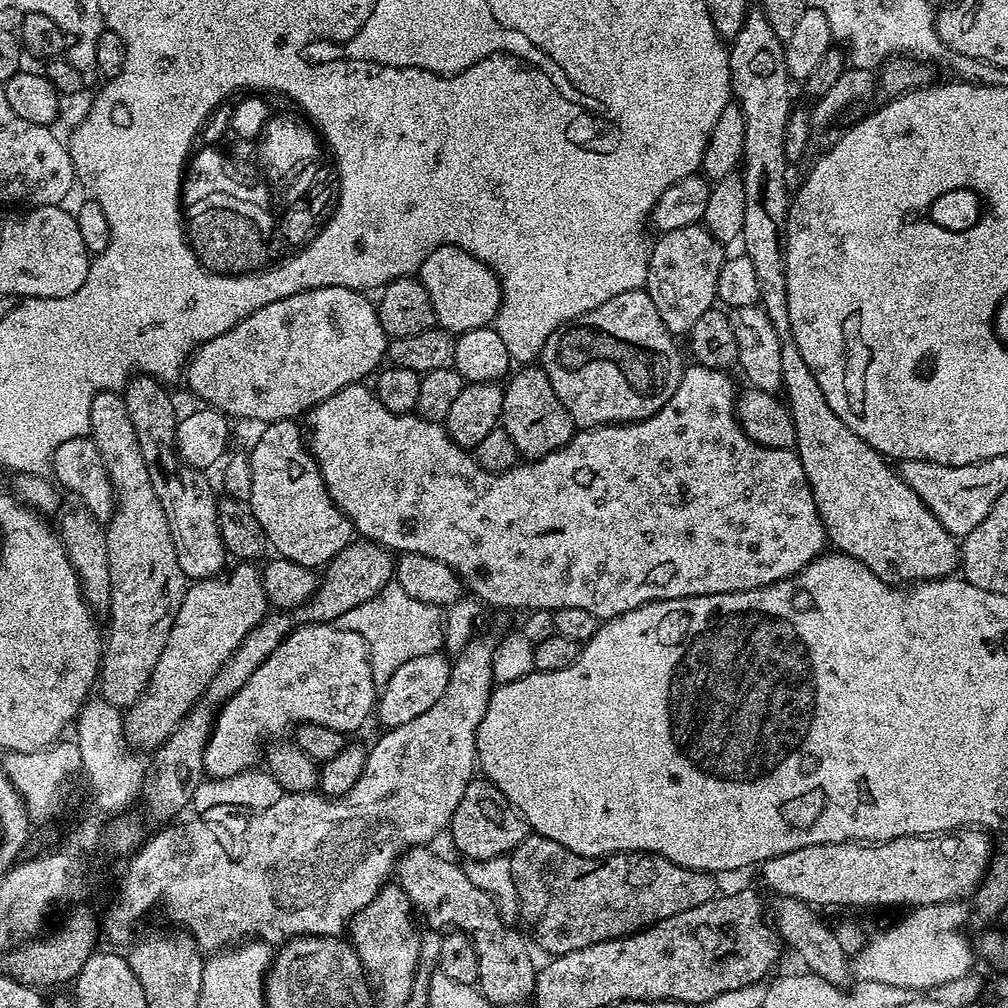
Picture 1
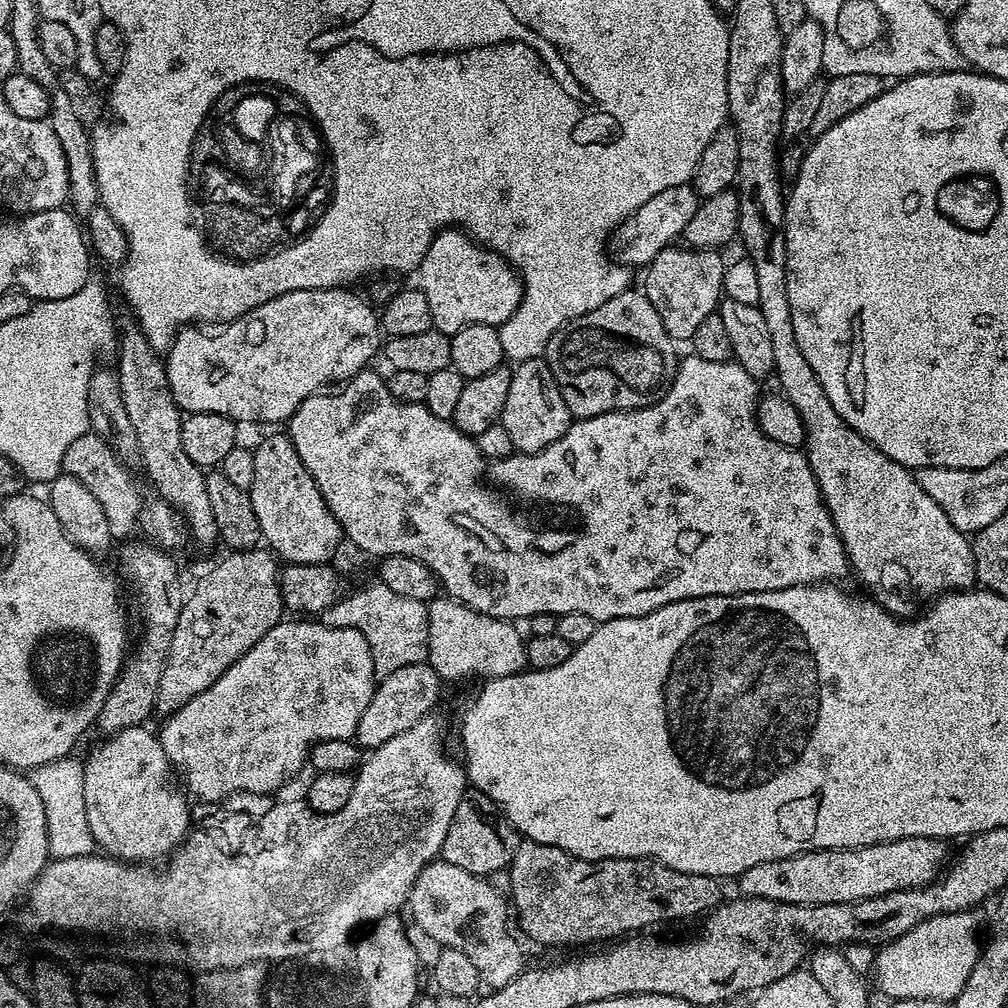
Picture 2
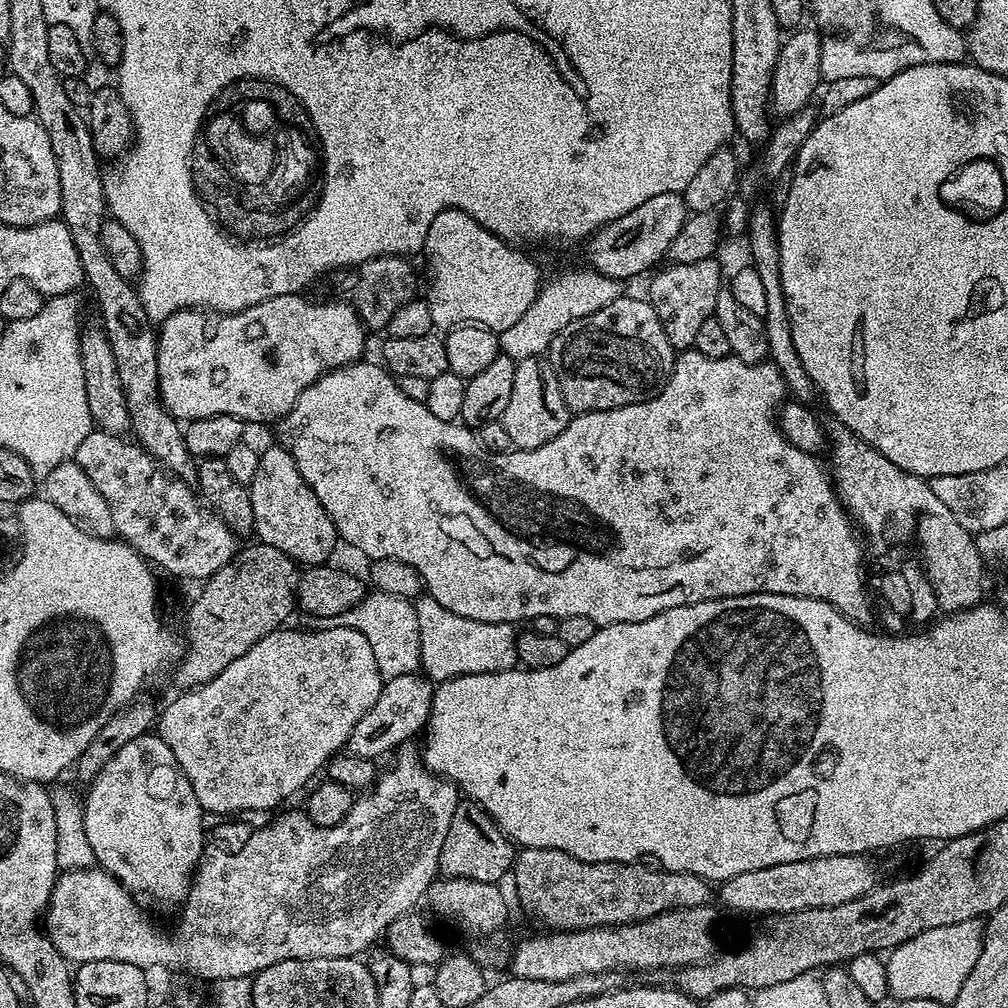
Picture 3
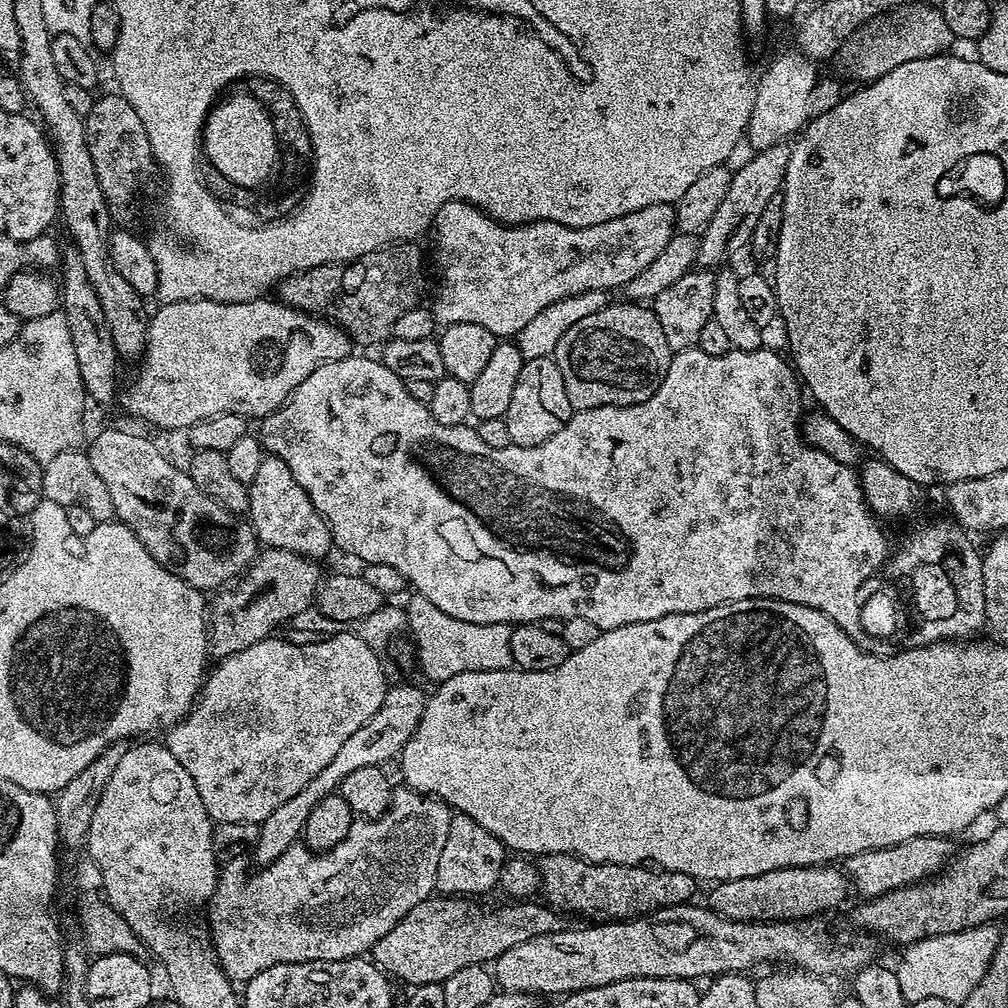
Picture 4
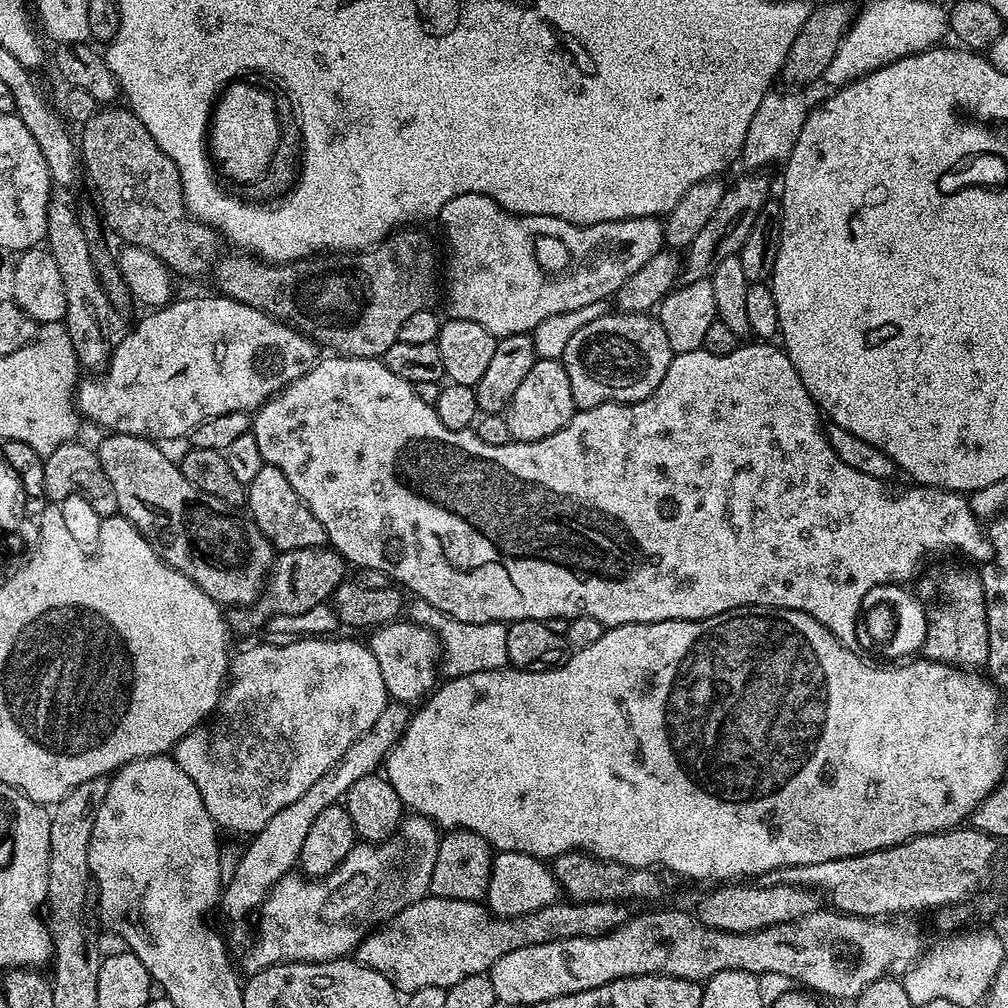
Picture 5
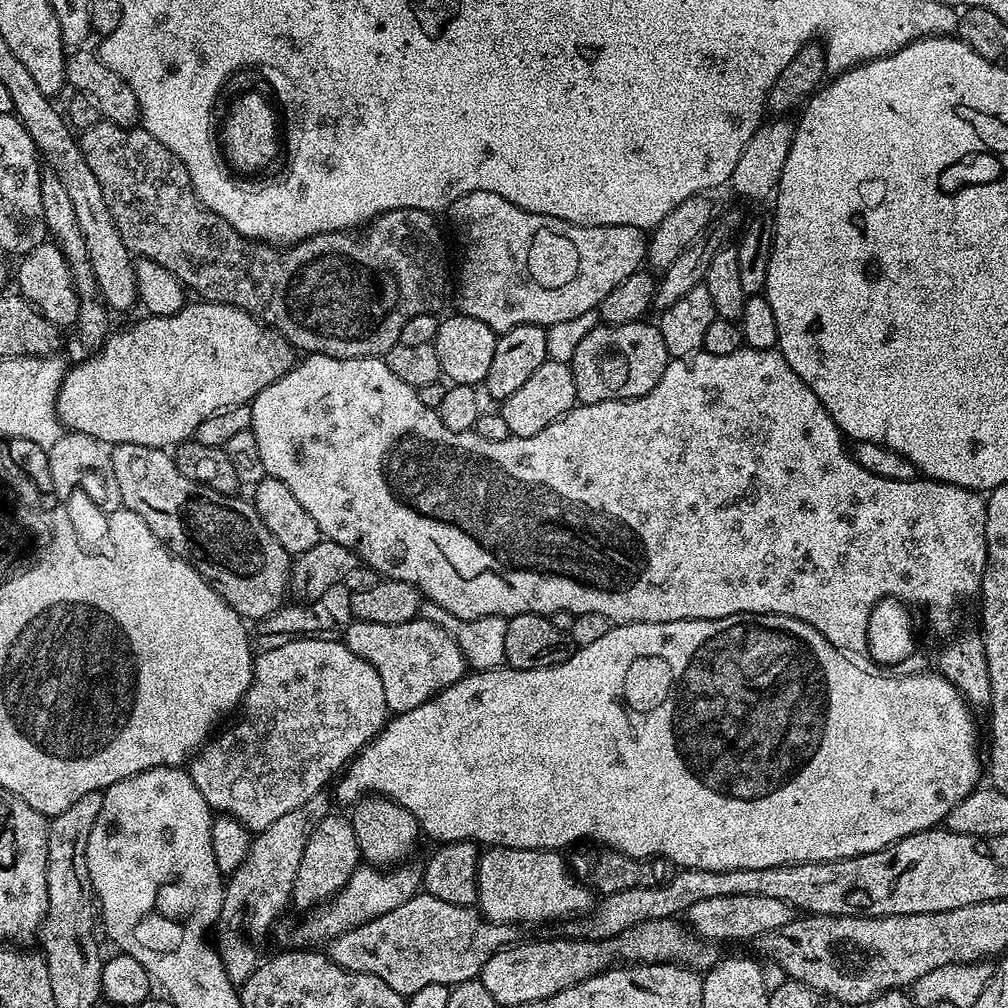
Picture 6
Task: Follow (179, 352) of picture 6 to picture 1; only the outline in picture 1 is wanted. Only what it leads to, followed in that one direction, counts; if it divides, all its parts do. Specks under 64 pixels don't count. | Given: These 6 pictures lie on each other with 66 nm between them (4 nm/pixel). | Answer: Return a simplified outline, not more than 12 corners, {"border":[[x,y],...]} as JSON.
{"border":[[355,288],[254,310],[186,365],[229,418],[303,417],[385,363]]}

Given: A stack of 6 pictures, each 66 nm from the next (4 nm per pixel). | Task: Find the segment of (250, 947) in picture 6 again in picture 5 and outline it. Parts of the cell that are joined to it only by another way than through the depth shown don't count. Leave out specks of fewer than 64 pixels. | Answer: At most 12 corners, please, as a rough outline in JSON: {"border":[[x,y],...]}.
{"border":[[390,702],[302,798],[249,839],[218,905],[229,941],[297,867],[326,806],[387,761],[409,722]]}

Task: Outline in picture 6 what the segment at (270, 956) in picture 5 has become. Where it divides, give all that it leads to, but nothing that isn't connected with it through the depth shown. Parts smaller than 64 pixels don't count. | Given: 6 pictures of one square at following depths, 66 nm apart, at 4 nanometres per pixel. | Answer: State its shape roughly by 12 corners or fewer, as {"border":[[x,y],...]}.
{"border":[[361,866],[309,911],[293,945],[324,946],[422,888],[419,867]]}

